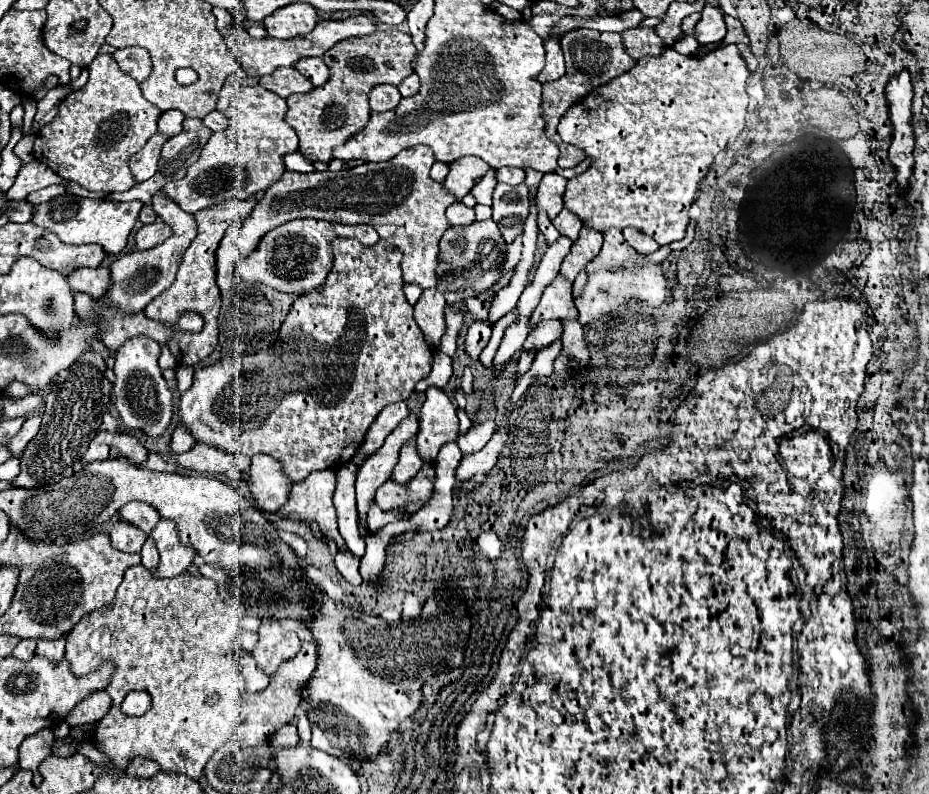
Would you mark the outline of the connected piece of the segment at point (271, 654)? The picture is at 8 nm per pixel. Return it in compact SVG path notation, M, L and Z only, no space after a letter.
M268 621L262 623L258 629L260 641L254 647L254 657L258 661L258 665L272 675L274 669L278 669L278 665L290 657L294 657L300 649L300 639L294 631L288 631L282 627L280 621Z

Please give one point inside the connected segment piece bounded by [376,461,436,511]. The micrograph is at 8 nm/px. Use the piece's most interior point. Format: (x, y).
(418, 491)

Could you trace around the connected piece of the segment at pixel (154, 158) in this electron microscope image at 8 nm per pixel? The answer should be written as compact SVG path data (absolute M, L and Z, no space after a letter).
M156 133L154 137L150 137L150 141L136 153L130 157L130 171L134 175L136 183L142 183L146 179L150 179L156 173L158 167L158 157L160 157L160 149L162 145L168 141L168 137Z

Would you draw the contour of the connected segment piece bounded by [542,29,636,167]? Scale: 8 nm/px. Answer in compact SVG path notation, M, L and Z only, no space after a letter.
M572 29L572 31L566 31L562 35L560 47L562 47L564 59L566 59L566 73L558 81L550 81L550 83L544 85L544 93L542 93L542 117L546 121L546 137L550 141L554 141L558 145L558 149L560 149L558 165L560 167L576 167L580 161L584 161L584 153L580 149L576 149L574 145L564 143L558 137L556 125L560 121L560 115L572 103L580 101L586 93L590 93L590 89L596 89L598 85L604 85L606 81L610 81L610 79L626 73L628 69L632 69L636 59L626 53L626 47L622 43L620 33L608 33L608 31Z

